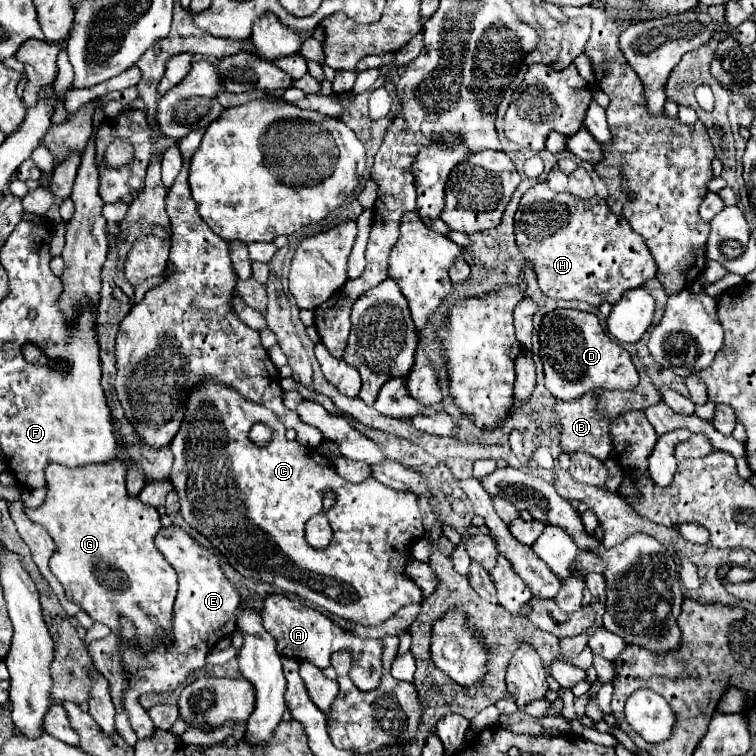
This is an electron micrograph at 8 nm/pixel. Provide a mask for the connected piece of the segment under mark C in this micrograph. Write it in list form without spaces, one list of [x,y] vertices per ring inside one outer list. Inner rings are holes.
[[[212,380],[196,384],[184,408],[184,420],[170,444],[174,454],[170,482],[180,498],[180,514],[226,556],[236,572],[274,584],[286,594],[300,596],[326,612],[362,626],[378,626],[402,606],[422,602],[422,592],[404,572],[404,556],[400,554],[426,534],[416,494],[386,488],[374,478],[362,484],[344,480],[316,448],[302,446],[296,440],[288,442],[284,438],[284,424],[280,424],[276,414],[256,402],[244,400],[236,388],[228,388],[226,384],[214,384]],[[254,422],[266,422],[274,430],[266,448],[256,448],[248,440],[248,430]],[[326,492],[334,492],[336,496],[334,506],[326,512],[334,538],[328,548],[314,550],[304,540],[304,524],[322,512]]]

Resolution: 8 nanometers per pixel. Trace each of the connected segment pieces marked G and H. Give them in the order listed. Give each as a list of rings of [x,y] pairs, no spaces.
[[[112,460],[106,466],[66,468],[50,464],[46,468],[48,494],[40,508],[25,508],[30,520],[42,524],[52,536],[56,550],[50,558],[50,570],[64,586],[66,598],[78,604],[94,622],[106,624],[114,634],[120,634],[120,620],[128,618],[136,628],[136,650],[142,654],[154,652],[156,646],[172,646],[172,608],[178,590],[178,576],[156,548],[156,534],[160,532],[160,516],[156,508],[144,506],[138,498],[126,496],[124,466]]]
[[[538,182],[530,190],[526,190],[520,200],[514,218],[514,232],[516,232],[516,244],[520,252],[532,264],[538,276],[540,290],[548,298],[584,300],[592,306],[600,306],[604,302],[616,304],[626,290],[638,288],[656,276],[654,258],[650,256],[644,238],[630,228],[624,216],[614,214],[608,208],[606,200],[598,196],[580,200],[570,192],[552,192],[546,182]]]

